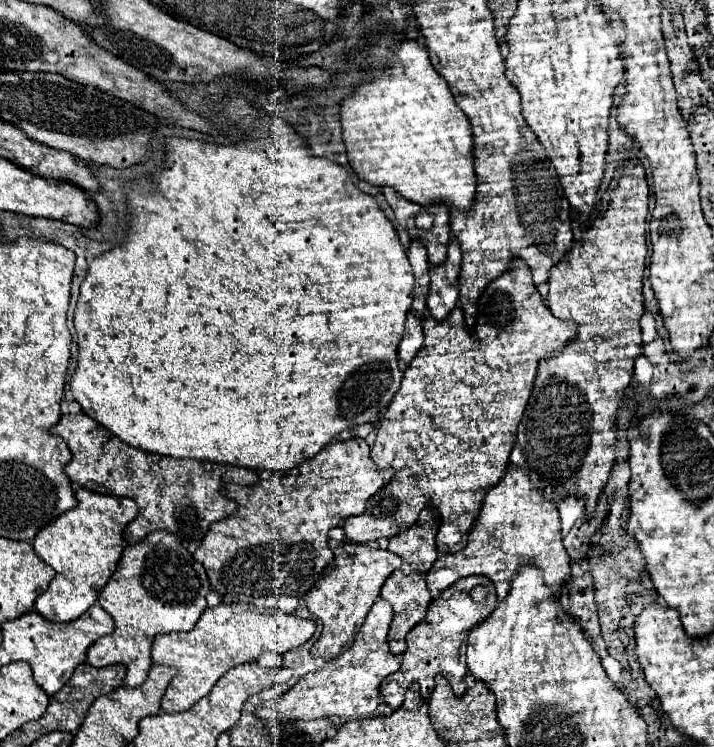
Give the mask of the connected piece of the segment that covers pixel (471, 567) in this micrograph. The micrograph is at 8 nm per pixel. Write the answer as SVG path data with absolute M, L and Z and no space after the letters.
M509 466L503 474L503 478L499 480L497 486L493 486L483 500L481 512L477 516L477 520L473 522L473 530L469 532L467 538L467 546L461 552L455 554L441 554L431 570L427 572L427 588L437 594L445 588L449 588L451 584L455 584L459 578L467 576L467 574L483 574L489 580L493 580L495 588L497 588L497 598L505 598L507 586L511 584L511 578L515 576L515 572L523 566L523 564L533 564L537 568L543 570L545 574L545 582L549 588L559 588L563 586L569 578L571 578L571 558L563 546L563 538L561 538L561 520L559 520L559 512L557 512L557 504L551 500L545 500L543 492L531 482L529 474L521 468L521 466Z

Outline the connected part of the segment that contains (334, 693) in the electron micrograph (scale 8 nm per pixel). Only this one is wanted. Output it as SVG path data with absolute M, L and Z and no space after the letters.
M377 600L367 614L361 630L357 632L351 648L347 648L335 660L325 662L319 670L307 672L295 686L293 696L283 696L275 702L265 702L257 708L259 718L275 720L275 718L295 718L295 720L317 720L317 718L333 718L339 716L345 720L373 716L375 708L381 702L379 686L383 678L391 672L399 670L401 658L393 656L387 644L389 624L393 620L393 608L385 600Z

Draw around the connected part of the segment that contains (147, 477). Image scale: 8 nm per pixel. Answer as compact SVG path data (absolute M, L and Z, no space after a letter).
M83 412L63 414L51 432L61 436L73 454L65 466L65 474L71 482L99 494L129 496L137 502L139 518L123 532L127 544L135 544L155 530L177 534L183 542L201 540L209 530L209 524L223 520L237 510L237 504L219 492L223 474L227 472L227 466L223 464L161 456L133 448Z

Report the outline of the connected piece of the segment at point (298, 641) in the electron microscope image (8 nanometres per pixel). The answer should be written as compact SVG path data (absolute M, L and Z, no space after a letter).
M217 604L215 608L207 608L193 630L189 632L169 632L155 636L153 640L153 664L173 666L177 676L169 682L161 708L165 712L183 712L189 710L197 700L207 696L215 682L233 666L255 662L265 650L285 654L293 648L303 646L315 632L313 620L303 620L295 614L249 608L243 604Z

